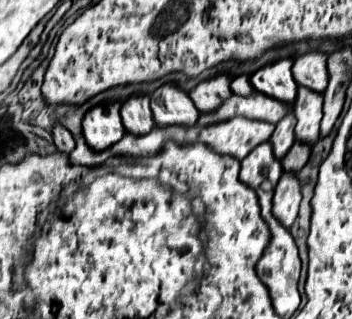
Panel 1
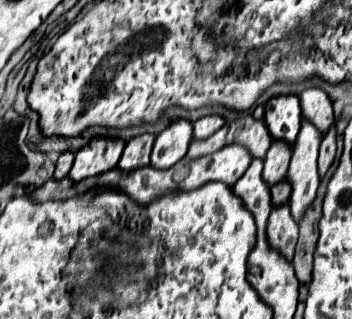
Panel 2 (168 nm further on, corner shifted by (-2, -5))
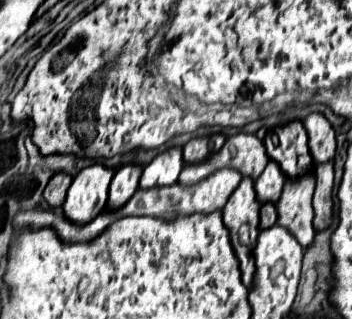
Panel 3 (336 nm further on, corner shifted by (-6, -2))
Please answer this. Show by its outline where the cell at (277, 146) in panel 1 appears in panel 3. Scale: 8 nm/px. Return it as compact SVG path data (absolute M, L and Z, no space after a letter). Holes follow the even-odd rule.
M268 163L264 173L254 181L254 189L256 189L256 197L260 203L276 203L280 193L282 193L282 187L286 183L286 177L284 173L280 171L278 165L272 165Z

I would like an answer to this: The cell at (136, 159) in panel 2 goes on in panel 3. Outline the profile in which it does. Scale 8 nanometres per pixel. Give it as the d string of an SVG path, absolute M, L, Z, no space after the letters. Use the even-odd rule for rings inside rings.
M124 165L114 173L110 191L108 191L106 209L120 209L120 205L126 205L130 201L132 193L136 193L138 189L140 173L142 173L142 167L138 165Z

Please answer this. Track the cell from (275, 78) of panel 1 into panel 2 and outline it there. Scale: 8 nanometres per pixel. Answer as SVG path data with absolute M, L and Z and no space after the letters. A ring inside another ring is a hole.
M294 94L274 96L264 106L264 120L274 140L286 140L292 144L300 130L300 118L300 102Z

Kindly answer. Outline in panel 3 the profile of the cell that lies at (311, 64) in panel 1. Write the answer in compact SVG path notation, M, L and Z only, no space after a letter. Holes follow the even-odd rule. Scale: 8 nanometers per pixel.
M312 113L304 121L304 129L308 133L308 149L312 153L314 163L322 165L334 161L336 133L332 125L320 113Z

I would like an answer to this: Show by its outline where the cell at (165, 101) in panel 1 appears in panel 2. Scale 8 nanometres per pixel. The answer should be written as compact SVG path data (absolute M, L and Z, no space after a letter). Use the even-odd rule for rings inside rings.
M178 118L168 128L164 128L154 142L150 164L154 168L170 168L176 164L176 160L184 158L188 152L188 146L192 142L192 122Z

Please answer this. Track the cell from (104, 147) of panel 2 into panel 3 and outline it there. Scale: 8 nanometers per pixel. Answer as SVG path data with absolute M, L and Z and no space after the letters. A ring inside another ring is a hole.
M92 165L84 171L80 171L70 189L68 197L62 205L64 217L76 221L76 225L84 225L84 221L92 221L100 209L106 207L108 199L108 185L112 181L114 171L106 169L102 165Z

